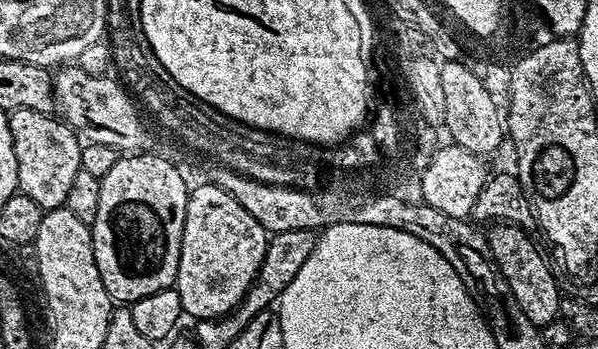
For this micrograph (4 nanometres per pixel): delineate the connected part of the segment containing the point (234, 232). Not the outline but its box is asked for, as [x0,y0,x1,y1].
[173,185,269,320]

